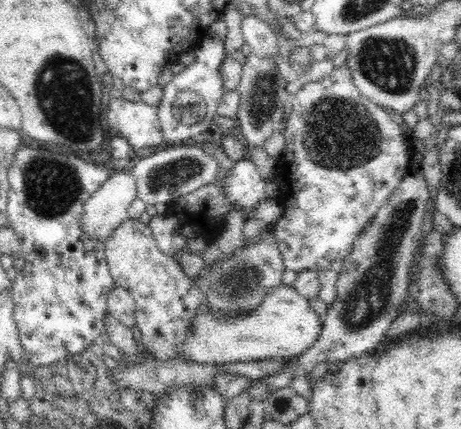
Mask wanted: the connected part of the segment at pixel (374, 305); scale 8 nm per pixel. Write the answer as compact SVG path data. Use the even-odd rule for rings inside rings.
M413 168L390 198L375 212L362 234L352 243L351 251L342 260L337 276L337 295L323 317L320 338L281 371L257 379L242 392L252 400L266 400L272 392L290 387L296 376L310 374L322 362L342 362L374 353L387 343L382 342L390 324L398 318L400 304L408 296L408 280L416 244L422 238L422 221L430 199L428 184L420 169Z

